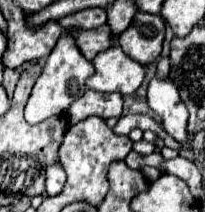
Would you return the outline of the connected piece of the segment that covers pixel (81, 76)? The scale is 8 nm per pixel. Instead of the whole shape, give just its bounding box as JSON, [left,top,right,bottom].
[24,32,94,124]

